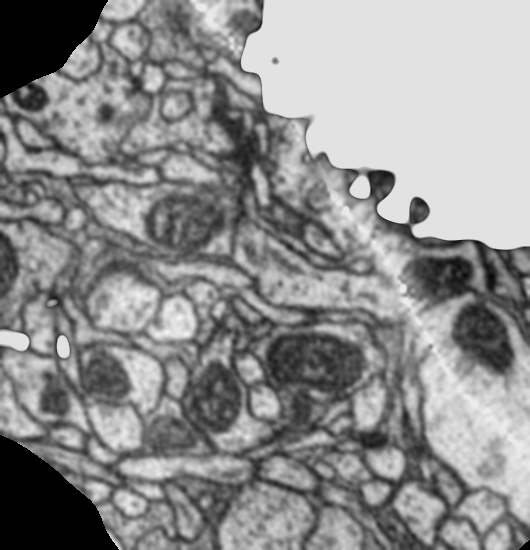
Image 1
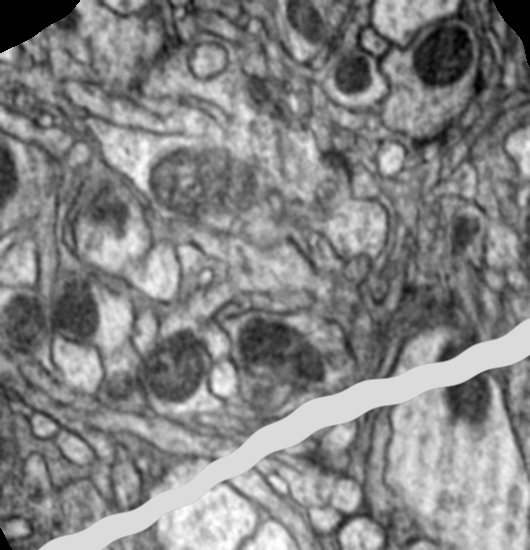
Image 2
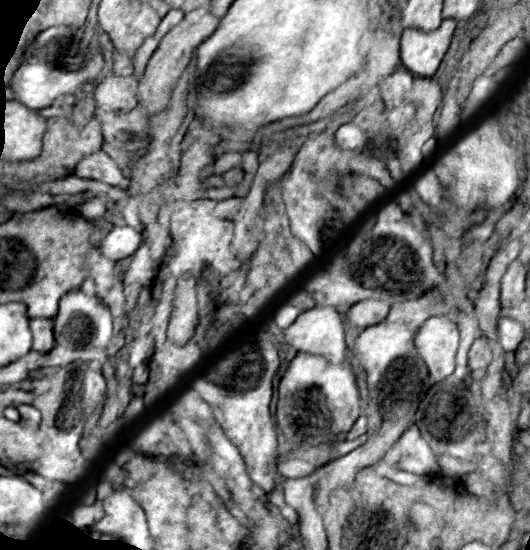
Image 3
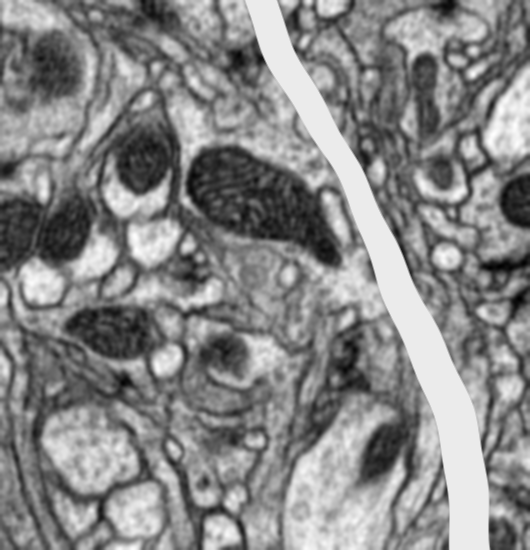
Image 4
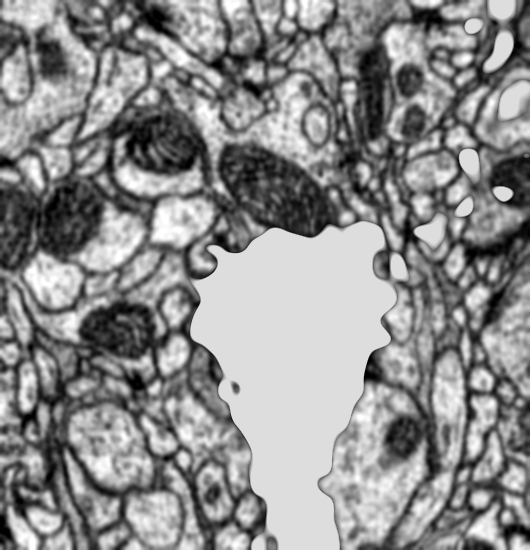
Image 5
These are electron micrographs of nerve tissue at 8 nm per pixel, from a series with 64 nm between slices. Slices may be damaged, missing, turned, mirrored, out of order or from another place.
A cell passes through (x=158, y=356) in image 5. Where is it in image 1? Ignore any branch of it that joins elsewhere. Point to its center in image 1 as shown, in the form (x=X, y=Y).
(x=265, y=403)

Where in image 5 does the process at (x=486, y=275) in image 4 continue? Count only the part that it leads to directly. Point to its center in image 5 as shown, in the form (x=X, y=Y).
(x=470, y=277)

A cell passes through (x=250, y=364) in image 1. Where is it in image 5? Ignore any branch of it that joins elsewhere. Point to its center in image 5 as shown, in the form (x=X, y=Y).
(x=177, y=307)

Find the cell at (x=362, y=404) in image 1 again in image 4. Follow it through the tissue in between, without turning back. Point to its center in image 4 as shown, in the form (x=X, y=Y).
(x=257, y=441)

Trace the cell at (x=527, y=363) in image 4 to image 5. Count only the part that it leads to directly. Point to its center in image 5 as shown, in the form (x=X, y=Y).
(x=505, y=391)

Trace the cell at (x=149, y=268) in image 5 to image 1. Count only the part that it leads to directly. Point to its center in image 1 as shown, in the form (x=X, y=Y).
(x=178, y=375)

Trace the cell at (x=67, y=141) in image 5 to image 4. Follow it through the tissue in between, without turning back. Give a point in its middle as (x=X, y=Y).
(x=58, y=149)

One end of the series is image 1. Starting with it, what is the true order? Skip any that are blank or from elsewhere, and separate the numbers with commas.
1, 2, 3, 4, 5

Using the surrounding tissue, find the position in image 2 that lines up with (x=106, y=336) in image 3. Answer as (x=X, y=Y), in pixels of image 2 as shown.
(x=331, y=92)

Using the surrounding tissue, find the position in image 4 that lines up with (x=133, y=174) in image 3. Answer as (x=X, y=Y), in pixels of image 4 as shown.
(x=467, y=318)

